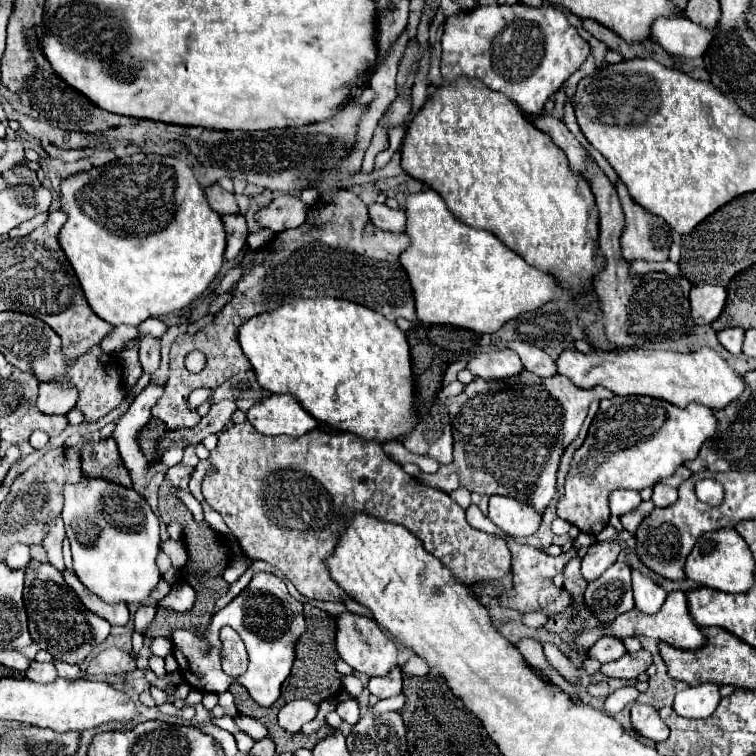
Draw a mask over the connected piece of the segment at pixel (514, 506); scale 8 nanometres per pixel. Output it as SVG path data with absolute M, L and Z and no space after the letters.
M490 496L488 518L514 538L534 534L542 520L542 516L532 506L508 496Z

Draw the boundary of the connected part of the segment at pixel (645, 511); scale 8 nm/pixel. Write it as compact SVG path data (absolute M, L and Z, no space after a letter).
M648 500L648 502L642 502L634 512L624 514L624 516L620 518L620 522L622 522L624 530L628 530L630 534L634 534L634 532L638 530L638 526L642 524L642 520L644 520L652 510L654 510L654 504Z

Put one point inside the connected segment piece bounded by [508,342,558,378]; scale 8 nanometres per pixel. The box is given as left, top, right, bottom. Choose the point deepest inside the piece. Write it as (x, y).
(536, 360)

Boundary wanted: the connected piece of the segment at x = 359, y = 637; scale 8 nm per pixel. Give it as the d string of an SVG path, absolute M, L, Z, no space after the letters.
M344 612L336 620L338 620L336 650L338 650L340 658L346 664L350 664L356 672L368 674L372 678L372 676L386 676L386 674L390 674L390 670L394 666L398 666L396 644L388 638L388 634L384 634L384 630L380 630L380 626L374 620L352 614L352 612Z

